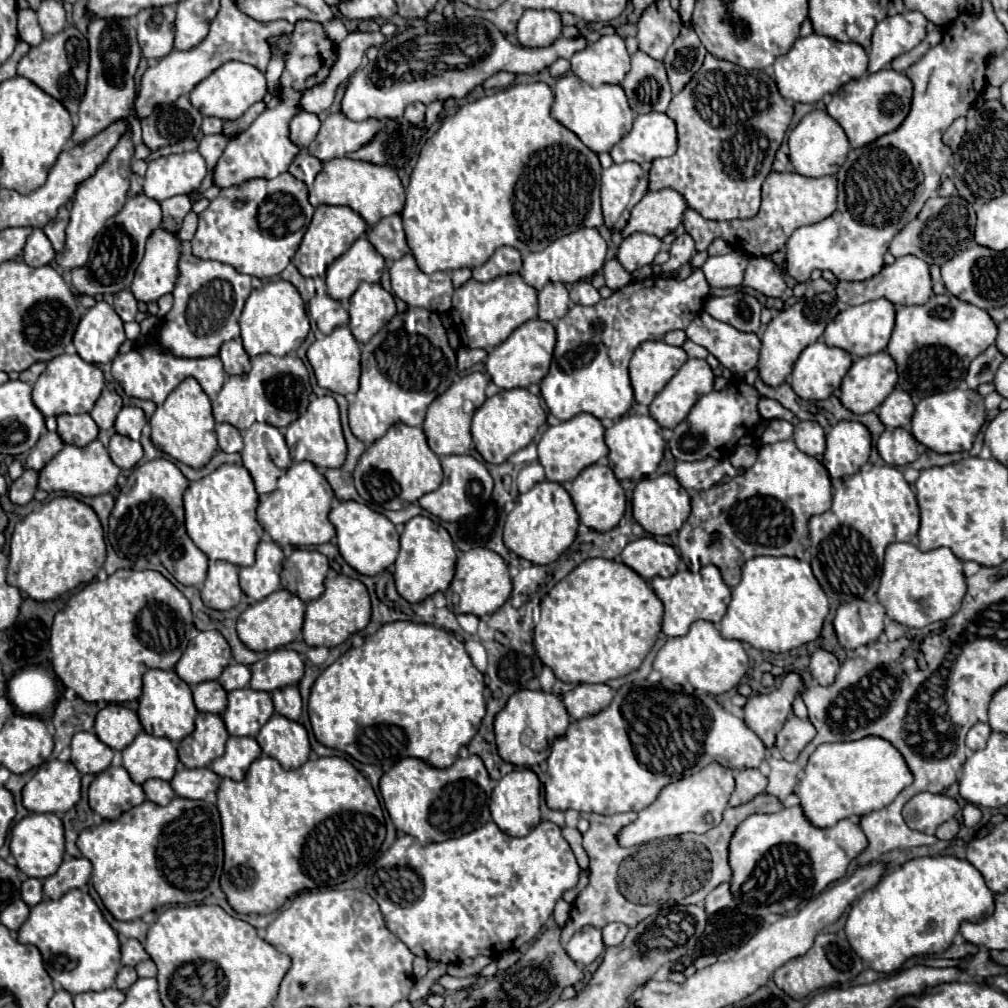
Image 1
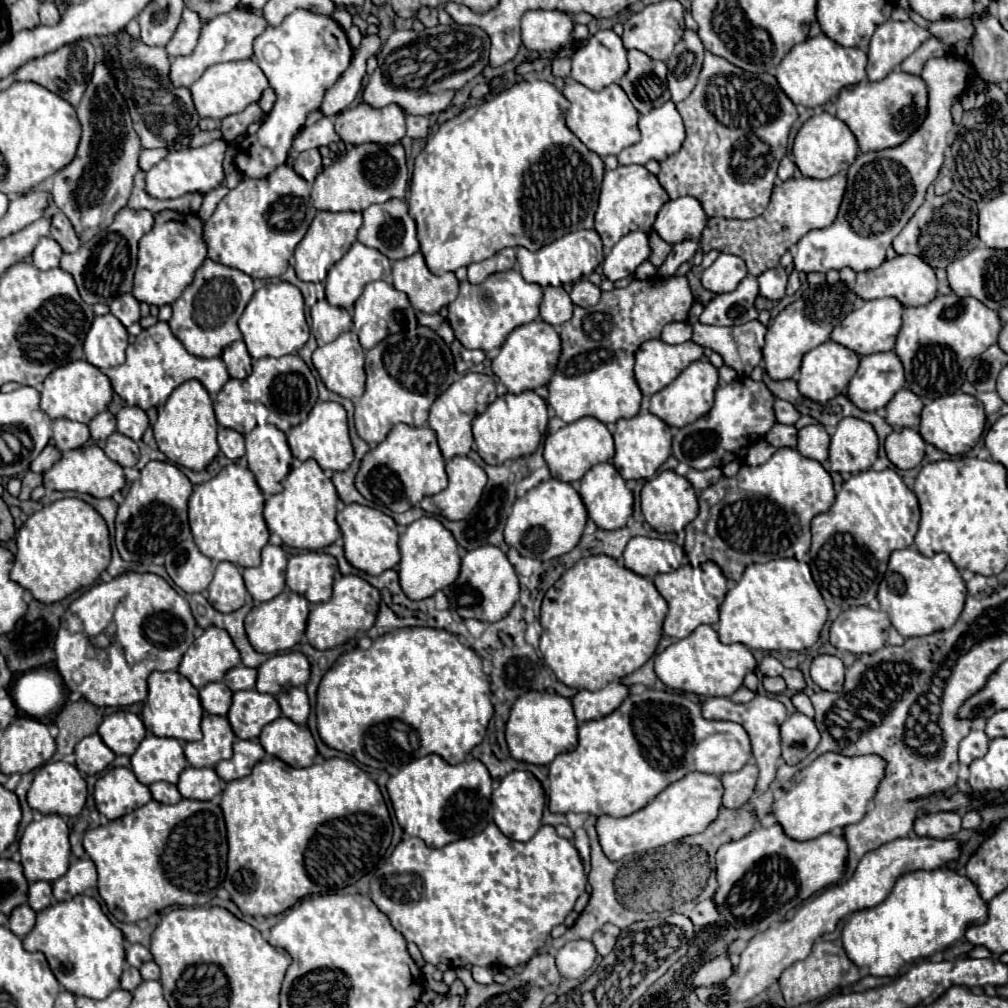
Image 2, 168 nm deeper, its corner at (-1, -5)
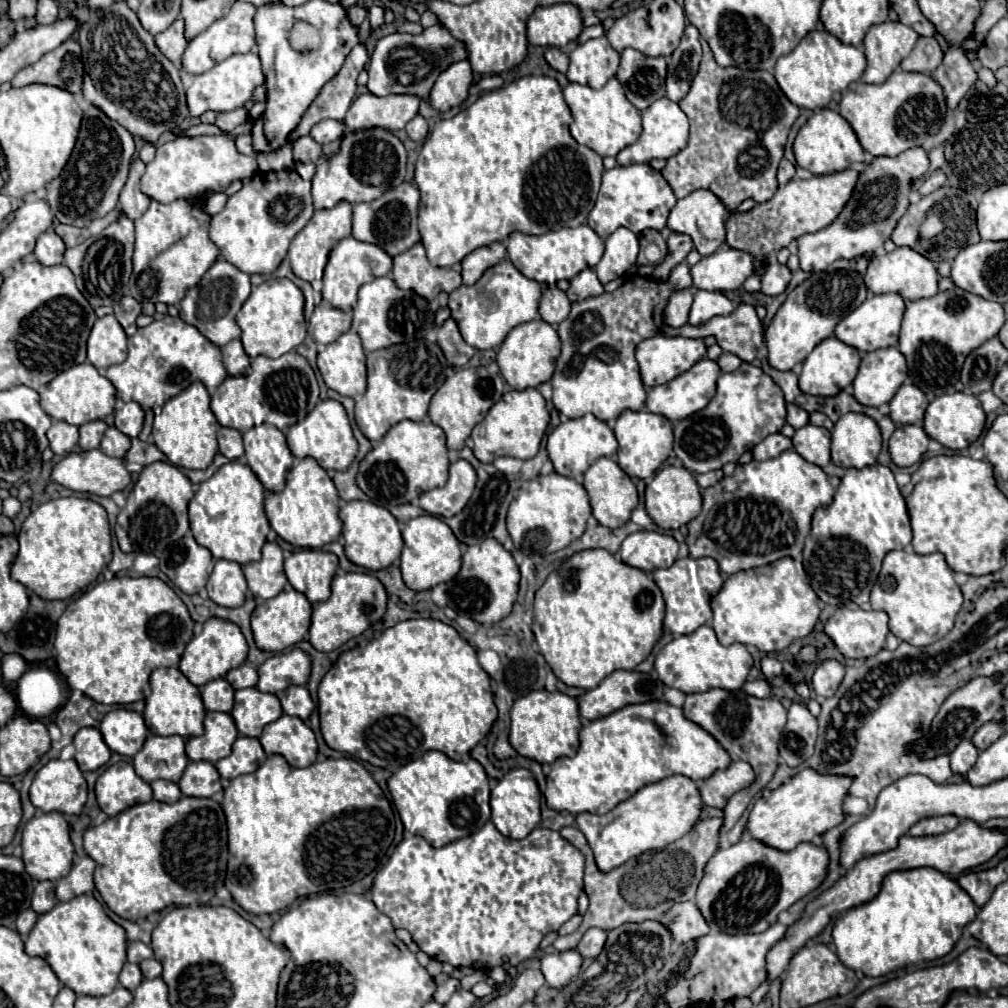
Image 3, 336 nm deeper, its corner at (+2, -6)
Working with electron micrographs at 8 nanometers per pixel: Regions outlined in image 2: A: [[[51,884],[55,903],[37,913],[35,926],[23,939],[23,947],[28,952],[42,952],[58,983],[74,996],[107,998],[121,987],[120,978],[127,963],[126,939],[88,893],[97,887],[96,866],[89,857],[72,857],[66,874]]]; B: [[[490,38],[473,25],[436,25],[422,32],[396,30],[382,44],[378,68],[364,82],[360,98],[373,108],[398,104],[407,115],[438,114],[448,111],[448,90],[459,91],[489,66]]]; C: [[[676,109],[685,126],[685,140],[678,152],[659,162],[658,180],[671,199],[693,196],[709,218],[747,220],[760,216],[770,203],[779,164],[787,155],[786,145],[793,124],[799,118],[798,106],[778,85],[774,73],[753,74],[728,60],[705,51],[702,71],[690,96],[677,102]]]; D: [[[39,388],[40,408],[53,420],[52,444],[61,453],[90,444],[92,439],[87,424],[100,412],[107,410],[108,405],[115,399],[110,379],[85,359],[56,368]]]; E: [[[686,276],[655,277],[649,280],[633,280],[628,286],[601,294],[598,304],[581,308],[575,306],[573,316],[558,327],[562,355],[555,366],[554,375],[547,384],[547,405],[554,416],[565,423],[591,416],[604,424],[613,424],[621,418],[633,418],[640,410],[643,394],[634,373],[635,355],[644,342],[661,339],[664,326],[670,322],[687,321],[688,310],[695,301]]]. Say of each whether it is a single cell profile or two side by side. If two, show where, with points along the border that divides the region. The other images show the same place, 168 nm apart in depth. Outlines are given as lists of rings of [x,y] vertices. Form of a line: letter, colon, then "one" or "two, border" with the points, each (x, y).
A: two, border (87, 893), (82, 892), (68, 899), (55, 901)
B: one
C: one
D: two, border (53, 420), (65, 417), (86, 424)
E: one

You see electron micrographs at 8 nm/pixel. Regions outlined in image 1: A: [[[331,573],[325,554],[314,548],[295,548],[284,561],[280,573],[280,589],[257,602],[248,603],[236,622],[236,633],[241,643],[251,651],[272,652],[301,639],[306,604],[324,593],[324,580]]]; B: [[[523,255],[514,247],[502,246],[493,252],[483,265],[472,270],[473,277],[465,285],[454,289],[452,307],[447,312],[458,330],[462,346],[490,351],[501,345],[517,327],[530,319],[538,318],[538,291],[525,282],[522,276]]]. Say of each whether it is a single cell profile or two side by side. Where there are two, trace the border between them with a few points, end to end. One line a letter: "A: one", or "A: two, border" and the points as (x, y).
A: two, border (280, 588), (285, 588), (296, 594), (305, 604)
B: two, border (520, 273), (502, 274), (484, 282), (471, 278)

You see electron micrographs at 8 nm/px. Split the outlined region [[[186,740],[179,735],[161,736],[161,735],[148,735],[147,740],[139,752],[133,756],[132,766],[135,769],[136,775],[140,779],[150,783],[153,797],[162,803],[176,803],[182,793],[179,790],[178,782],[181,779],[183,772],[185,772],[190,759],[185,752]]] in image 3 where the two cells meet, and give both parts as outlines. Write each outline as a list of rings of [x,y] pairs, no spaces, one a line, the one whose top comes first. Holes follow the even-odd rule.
[[[148,735],[143,747],[132,758],[136,775],[150,784],[158,779],[178,783],[190,763],[185,742],[179,735]]]
[[[158,779],[152,782],[150,786],[153,792],[152,799],[156,799],[162,803],[176,803],[182,796],[178,783]]]

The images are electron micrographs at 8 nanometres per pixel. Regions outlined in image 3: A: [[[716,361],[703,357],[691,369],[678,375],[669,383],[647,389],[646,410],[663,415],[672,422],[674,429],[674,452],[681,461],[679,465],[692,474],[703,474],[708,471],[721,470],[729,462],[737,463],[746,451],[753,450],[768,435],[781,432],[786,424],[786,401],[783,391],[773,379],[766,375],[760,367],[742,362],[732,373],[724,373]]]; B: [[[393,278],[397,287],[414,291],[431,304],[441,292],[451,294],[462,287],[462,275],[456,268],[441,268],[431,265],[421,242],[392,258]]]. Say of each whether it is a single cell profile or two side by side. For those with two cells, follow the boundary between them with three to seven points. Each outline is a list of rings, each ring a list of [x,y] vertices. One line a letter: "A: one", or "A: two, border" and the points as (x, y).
A: two, border (722, 372), (716, 380), (714, 394), (706, 405), (700, 410), (672, 422)
B: one

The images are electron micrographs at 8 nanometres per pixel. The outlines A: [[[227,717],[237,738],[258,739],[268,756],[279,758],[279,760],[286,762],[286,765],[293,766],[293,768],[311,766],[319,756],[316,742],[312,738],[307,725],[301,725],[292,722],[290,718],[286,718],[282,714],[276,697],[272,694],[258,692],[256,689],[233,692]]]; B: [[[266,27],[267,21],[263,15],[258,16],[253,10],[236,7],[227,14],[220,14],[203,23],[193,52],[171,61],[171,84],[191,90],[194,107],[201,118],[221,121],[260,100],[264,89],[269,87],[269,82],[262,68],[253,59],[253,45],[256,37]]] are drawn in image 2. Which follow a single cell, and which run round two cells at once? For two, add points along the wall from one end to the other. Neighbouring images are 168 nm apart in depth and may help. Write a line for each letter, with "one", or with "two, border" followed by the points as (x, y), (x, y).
A: two, border (283, 715), (273, 719), (259, 733), (258, 738)
B: two, border (252, 58), (248, 57), (246, 59), (214, 63), (188, 87)

